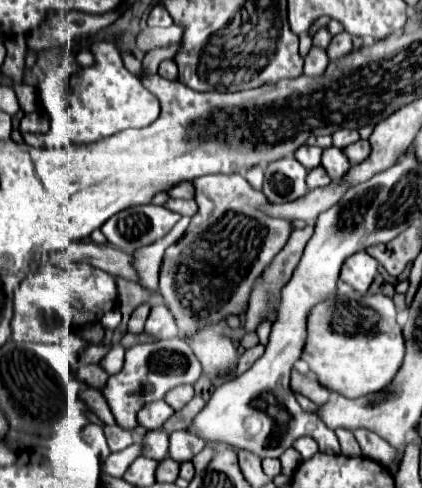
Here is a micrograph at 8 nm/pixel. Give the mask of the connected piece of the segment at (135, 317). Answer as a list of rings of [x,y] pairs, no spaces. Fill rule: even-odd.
[[[141,304],[141,306],[135,308],[135,312],[131,314],[131,320],[127,324],[129,334],[141,334],[143,332],[143,326],[145,326],[145,320],[149,316],[149,310],[151,310],[149,304]]]

